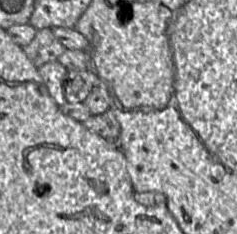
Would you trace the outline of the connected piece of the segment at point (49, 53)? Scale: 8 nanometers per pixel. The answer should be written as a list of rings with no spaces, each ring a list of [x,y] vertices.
[[[50,28],[37,30],[33,40],[22,49],[36,68],[45,63],[56,61],[66,50],[55,38]]]

